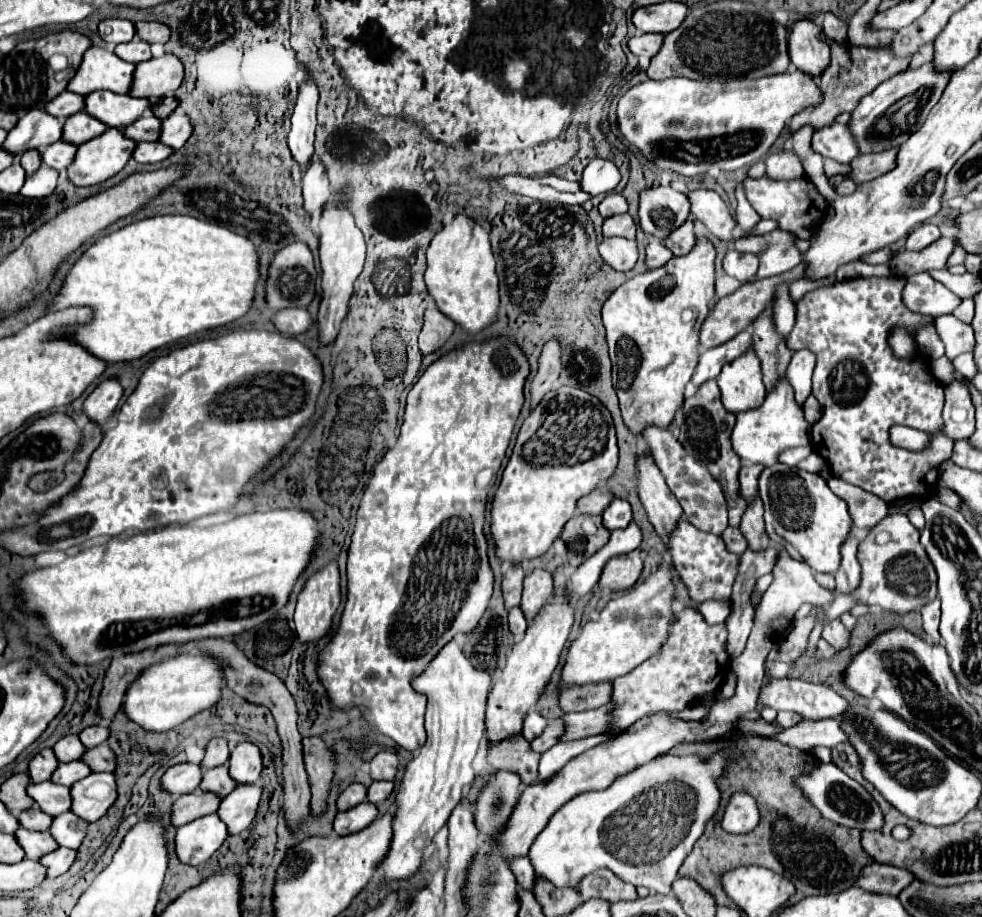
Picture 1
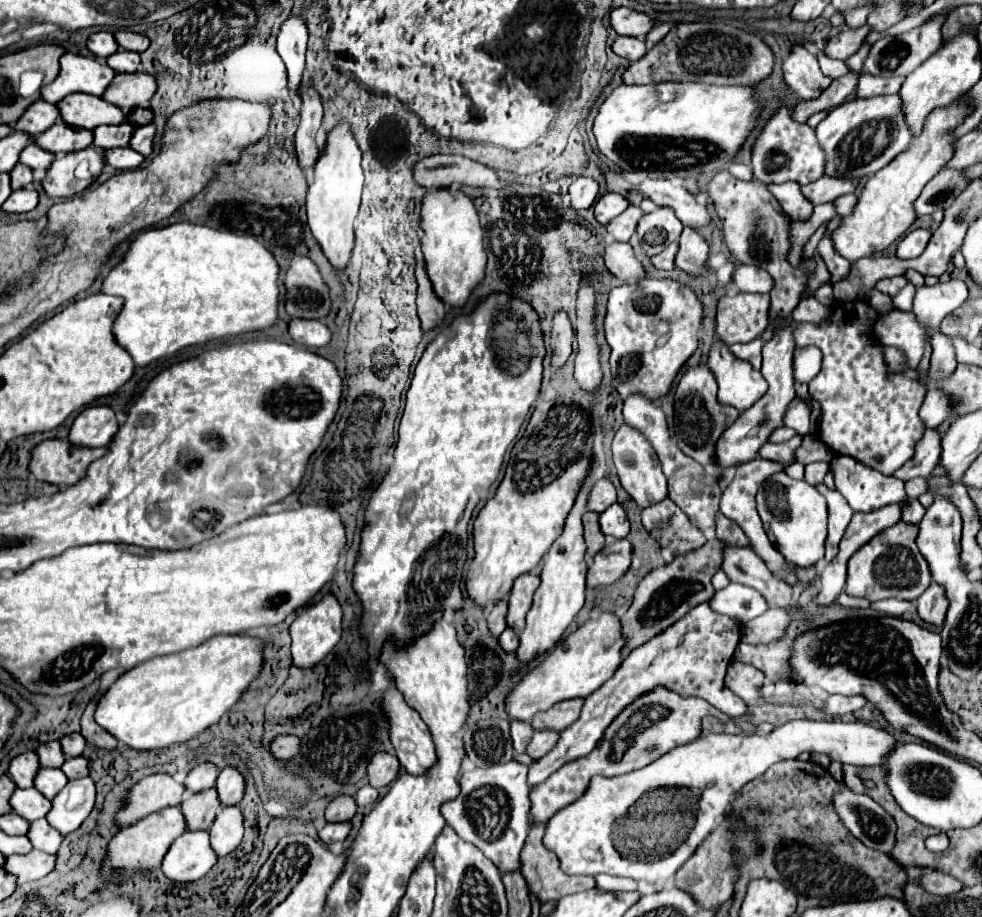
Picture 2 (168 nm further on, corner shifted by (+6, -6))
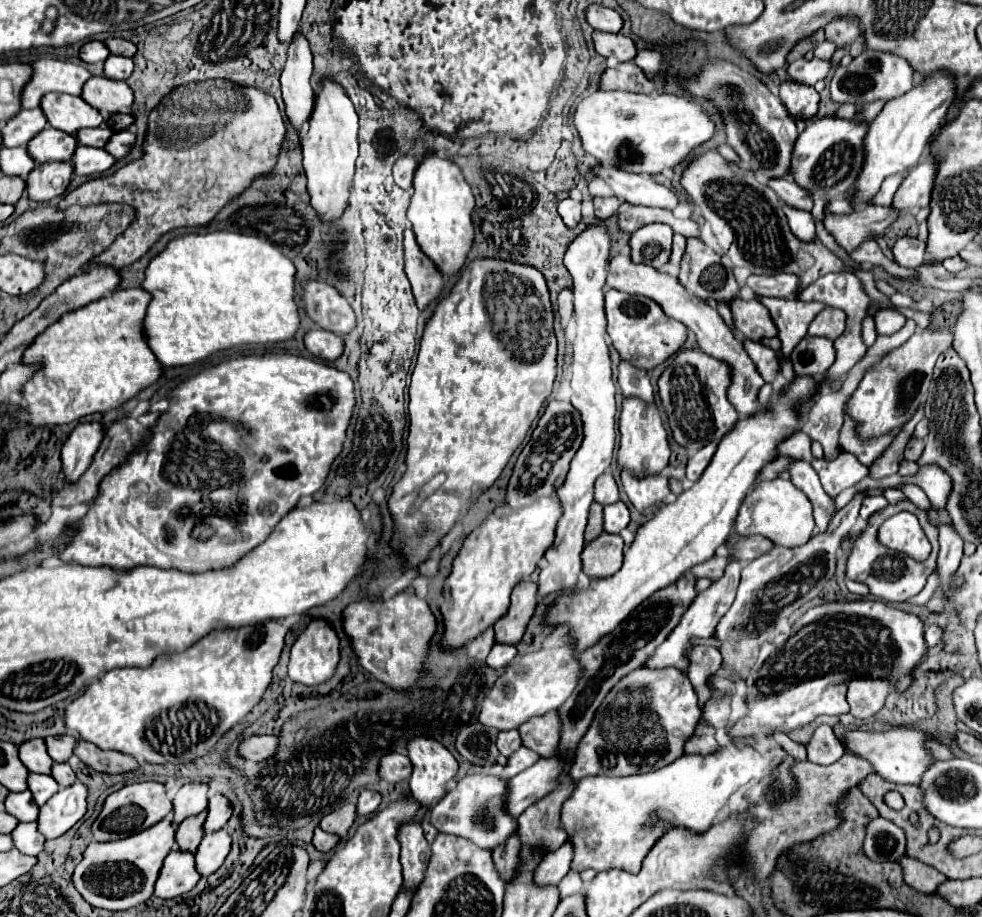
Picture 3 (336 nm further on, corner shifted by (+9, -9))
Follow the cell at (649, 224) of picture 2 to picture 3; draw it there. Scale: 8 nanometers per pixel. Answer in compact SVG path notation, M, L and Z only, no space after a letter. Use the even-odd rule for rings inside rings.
M650 223L630 237L632 261L662 269L668 263L674 231L664 223Z

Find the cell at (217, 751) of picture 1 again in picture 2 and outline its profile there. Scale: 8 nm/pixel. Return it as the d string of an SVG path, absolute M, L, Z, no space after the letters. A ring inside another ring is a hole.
M209 762L199 764L199 766L193 768L193 770L189 772L189 776L185 778L185 788L187 788L191 794L197 794L197 792L201 792L201 790L209 790L209 788L215 786L217 774L219 774L219 770L217 770L213 764L209 764Z

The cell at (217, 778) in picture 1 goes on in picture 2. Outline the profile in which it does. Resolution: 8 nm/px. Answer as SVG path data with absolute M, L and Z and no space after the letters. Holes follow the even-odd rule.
M215 788L189 796L181 804L181 812L185 814L187 830L209 830L219 808L221 808L221 802L219 802Z

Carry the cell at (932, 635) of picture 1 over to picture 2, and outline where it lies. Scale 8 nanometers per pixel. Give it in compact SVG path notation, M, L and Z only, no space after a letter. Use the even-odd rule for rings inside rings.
M931 582L929 588L917 600L919 618L935 628L941 628L947 608L949 608L949 600L945 600L945 590L941 590L941 584Z

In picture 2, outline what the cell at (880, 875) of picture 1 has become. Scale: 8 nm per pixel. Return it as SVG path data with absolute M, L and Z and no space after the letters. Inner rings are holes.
M925 870L921 882L927 892L937 894L937 896L951 896L951 894L961 892L961 888L965 888L965 884L961 880L957 880L949 874L937 872L937 870Z

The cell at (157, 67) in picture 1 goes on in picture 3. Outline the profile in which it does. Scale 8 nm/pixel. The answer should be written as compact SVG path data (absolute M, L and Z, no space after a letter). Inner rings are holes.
M106 77L88 79L82 89L82 99L100 113L130 113L134 103L134 91L126 81L110 81Z

